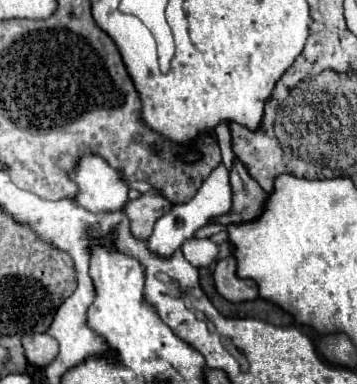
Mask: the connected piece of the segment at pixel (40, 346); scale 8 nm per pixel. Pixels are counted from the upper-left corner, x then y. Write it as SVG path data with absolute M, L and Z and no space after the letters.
M29 333L21 339L21 345L23 345L23 353L27 357L27 363L33 367L49 365L59 351L57 341L53 337L49 337L47 333Z

